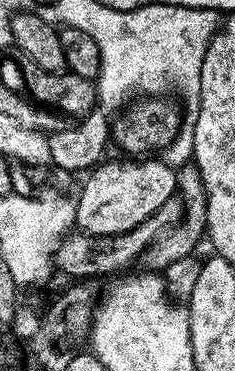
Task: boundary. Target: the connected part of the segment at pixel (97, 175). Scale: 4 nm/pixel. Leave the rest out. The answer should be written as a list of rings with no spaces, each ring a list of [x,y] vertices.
[[[162,159],[105,160],[87,174],[80,198],[75,198],[76,224],[79,232],[94,237],[112,237],[130,231],[150,219],[177,192],[177,170]]]

